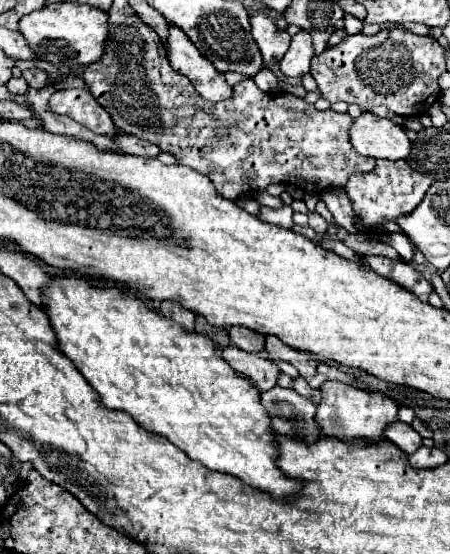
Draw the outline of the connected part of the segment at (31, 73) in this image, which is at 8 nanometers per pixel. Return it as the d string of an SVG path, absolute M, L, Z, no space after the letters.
M27 69L27 71L23 71L23 79L33 89L43 89L45 85L49 85L49 75L43 69Z

